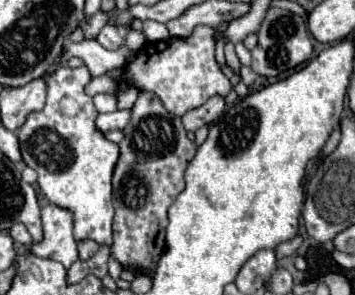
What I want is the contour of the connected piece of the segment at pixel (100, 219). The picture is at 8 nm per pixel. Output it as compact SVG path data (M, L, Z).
M58 66L52 74L46 74L46 106L38 112L32 112L24 126L18 130L18 142L24 164L34 168L38 172L38 184L44 196L62 208L68 208L74 212L74 236L78 240L92 238L98 244L112 244L112 172L118 160L118 144L104 138L104 134L96 128L96 108L92 102L92 96L84 92L86 84L90 82L90 72L86 66L70 68L70 66Z

